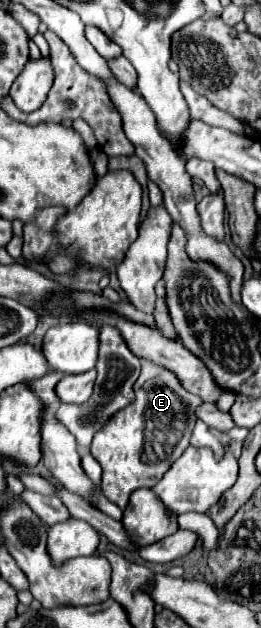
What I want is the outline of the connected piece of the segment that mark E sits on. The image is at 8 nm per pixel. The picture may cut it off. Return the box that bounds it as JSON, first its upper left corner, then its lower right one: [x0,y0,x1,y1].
[91,360,203,510]

